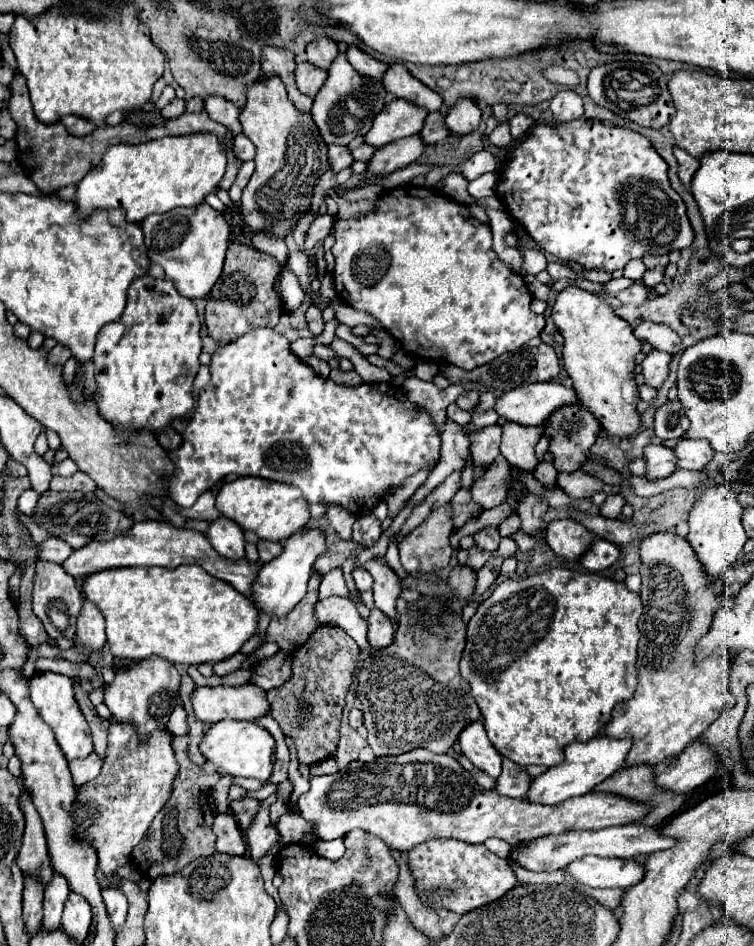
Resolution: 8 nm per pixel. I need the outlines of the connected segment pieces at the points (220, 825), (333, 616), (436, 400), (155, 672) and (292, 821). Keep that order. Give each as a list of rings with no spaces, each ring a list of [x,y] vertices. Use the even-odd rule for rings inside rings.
[[[221,812],[215,816],[213,822],[213,832],[217,836],[217,852],[225,852],[231,856],[245,856],[247,854],[247,844],[243,836],[243,828],[235,820],[231,812]]]
[[[331,596],[331,598],[319,600],[315,604],[313,614],[321,624],[341,626],[357,642],[357,646],[361,650],[371,648],[371,644],[367,640],[367,622],[359,616],[359,612],[351,600],[341,598],[341,596]]]
[[[417,376],[405,378],[403,390],[411,402],[423,406],[433,416],[433,420],[439,424],[439,428],[443,428],[445,408],[451,402],[455,402],[459,396],[467,394],[467,390],[463,386],[449,386],[447,390],[439,390],[437,386],[433,386],[433,382],[423,382]]]
[[[151,656],[147,660],[141,660],[137,664],[133,664],[127,670],[117,670],[115,672],[115,680],[113,684],[109,684],[109,690],[105,692],[105,704],[111,710],[111,722],[129,722],[133,724],[137,736],[141,740],[145,740],[147,736],[151,736],[151,732],[155,730],[165,730],[167,722],[169,722],[169,714],[173,712],[173,708],[177,706],[177,692],[179,692],[179,670],[159,658],[159,656]]]
[[[285,814],[285,816],[281,816],[277,820],[277,828],[279,828],[283,844],[297,844],[303,834],[310,834],[315,839],[318,839],[317,835],[313,832],[313,824],[309,824],[301,816]]]

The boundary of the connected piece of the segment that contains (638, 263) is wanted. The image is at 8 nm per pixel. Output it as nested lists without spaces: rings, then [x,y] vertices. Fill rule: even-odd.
[[[631,260],[627,266],[625,266],[625,270],[623,270],[623,276],[625,278],[631,278],[631,280],[641,280],[643,278],[643,274],[645,274],[645,264],[643,264],[643,260]]]

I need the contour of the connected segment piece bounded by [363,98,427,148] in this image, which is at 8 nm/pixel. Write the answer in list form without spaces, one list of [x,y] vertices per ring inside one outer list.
[[[401,98],[393,100],[373,118],[369,132],[363,136],[365,144],[373,148],[381,148],[399,138],[415,136],[421,132],[425,116],[427,110],[417,108]]]

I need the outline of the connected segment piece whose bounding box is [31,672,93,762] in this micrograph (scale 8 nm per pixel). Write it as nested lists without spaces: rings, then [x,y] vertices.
[[[39,672],[31,678],[31,702],[37,708],[43,722],[49,724],[49,728],[55,734],[55,740],[63,752],[63,756],[71,762],[77,758],[85,758],[93,752],[93,740],[87,720],[83,718],[75,698],[73,698],[73,682],[69,676],[55,674],[55,672]]]

